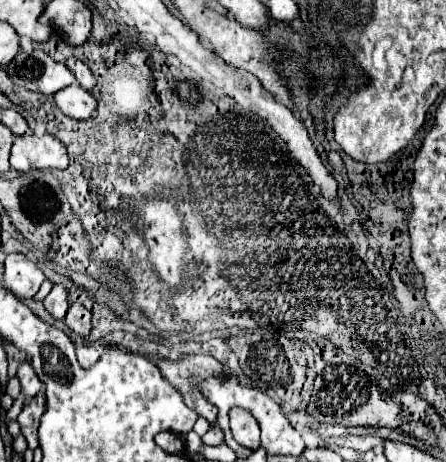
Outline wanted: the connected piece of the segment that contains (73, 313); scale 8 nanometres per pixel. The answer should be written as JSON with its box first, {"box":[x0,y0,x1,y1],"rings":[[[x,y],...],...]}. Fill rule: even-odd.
{"box":[64,303,92,337],"rings":[[[74,303],[74,305],[70,307],[70,311],[66,313],[66,317],[64,317],[64,323],[66,323],[76,335],[86,337],[86,335],[90,333],[90,319],[92,319],[90,311],[86,311],[82,305]]]}

